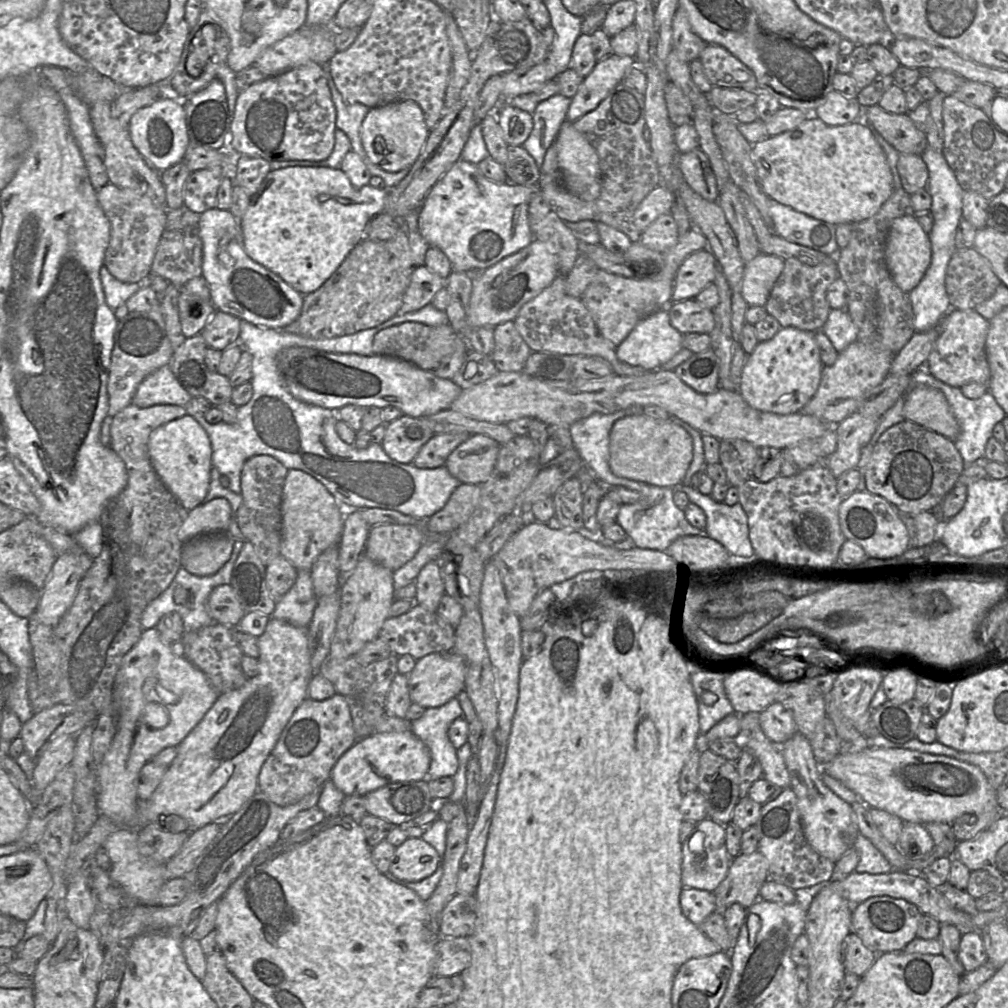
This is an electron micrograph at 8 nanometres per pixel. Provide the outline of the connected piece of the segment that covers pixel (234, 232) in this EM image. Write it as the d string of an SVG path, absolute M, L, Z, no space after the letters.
M214 207L201 213L199 235L203 242L201 276L209 284L210 301L216 311L232 314L262 328L279 330L299 317L304 296L247 255L240 221L229 210Z

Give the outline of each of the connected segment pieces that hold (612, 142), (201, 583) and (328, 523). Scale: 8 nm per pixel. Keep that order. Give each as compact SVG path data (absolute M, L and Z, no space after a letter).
M620 82L594 110L573 122L573 126L586 137L599 156L600 195L593 201L584 201L564 188L554 141L546 152L538 182L548 206L564 222L603 222L626 234L632 242L639 242L642 232L634 223L636 208L656 186L665 186L661 182L650 146L643 138L643 130L646 128L644 94Z
M234 539L233 549L229 560L214 575L199 577L188 572L184 567L179 568L168 588L152 600L144 609L141 616L143 630L155 628L160 618L167 613L177 612L183 621L184 633L192 632L212 624L214 621L208 613L207 601L214 588L228 585L235 561L244 545L244 541Z
M298 469L288 470L281 503L281 555L297 570L310 571L320 554L339 544L346 511L326 487L311 475Z

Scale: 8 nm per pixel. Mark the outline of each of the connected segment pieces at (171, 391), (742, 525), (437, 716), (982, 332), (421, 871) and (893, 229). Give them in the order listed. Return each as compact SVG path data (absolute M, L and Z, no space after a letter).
M169 366L147 376L138 386L132 403L145 408L156 404L185 406L191 395L181 386Z
M681 483L672 488L674 491L682 490L688 496L690 503L704 511L709 538L722 544L732 556L754 555L749 539L748 518L741 504L728 506L724 502L713 500L711 496L703 495L698 489L683 486Z
M457 698L436 708L428 708L422 717L411 722L411 731L428 747L430 767L425 780L453 777L459 767L457 749L448 737L451 723L463 717Z
M952 308L939 325L939 335L930 352L926 369L941 382L962 387L969 383L988 386L990 368L988 365L985 343L990 322L975 309L959 310Z
M421 837L407 838L396 847L388 871L406 882L418 882L431 876L440 857L436 849Z
M916 215L892 221L886 239L885 261L893 281L903 292L909 293L919 284L931 262L931 241Z

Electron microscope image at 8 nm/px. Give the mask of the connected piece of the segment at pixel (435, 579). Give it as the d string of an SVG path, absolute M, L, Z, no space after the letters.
M431 561L421 569L415 585L415 602L430 612L437 612L440 600L446 594L437 561Z

